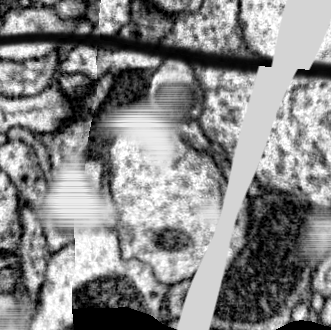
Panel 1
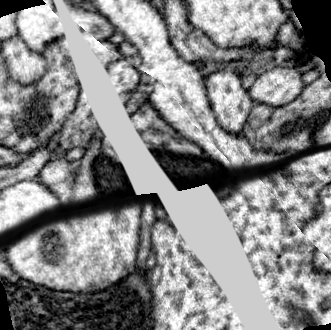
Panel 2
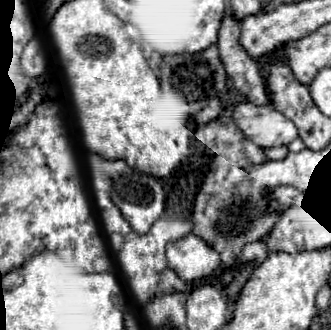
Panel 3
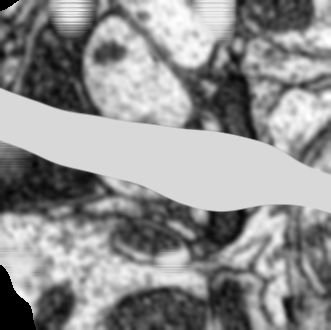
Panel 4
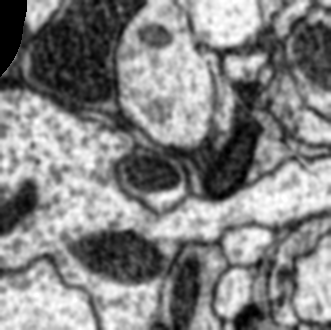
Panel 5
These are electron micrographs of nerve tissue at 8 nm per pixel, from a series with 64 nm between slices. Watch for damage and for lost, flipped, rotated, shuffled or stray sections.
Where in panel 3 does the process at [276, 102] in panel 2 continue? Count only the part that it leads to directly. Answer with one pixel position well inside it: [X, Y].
[206, 310]

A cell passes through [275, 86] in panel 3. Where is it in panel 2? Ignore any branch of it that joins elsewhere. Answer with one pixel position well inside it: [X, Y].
[24, 122]

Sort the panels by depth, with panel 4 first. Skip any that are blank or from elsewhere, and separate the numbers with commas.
4, 5, 2, 1, 3

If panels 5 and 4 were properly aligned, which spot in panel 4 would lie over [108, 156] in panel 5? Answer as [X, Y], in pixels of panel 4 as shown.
[112, 233]

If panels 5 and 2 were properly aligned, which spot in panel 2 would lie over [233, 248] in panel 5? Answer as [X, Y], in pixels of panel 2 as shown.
[236, 111]

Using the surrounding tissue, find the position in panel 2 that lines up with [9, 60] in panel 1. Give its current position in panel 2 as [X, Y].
[195, 13]

